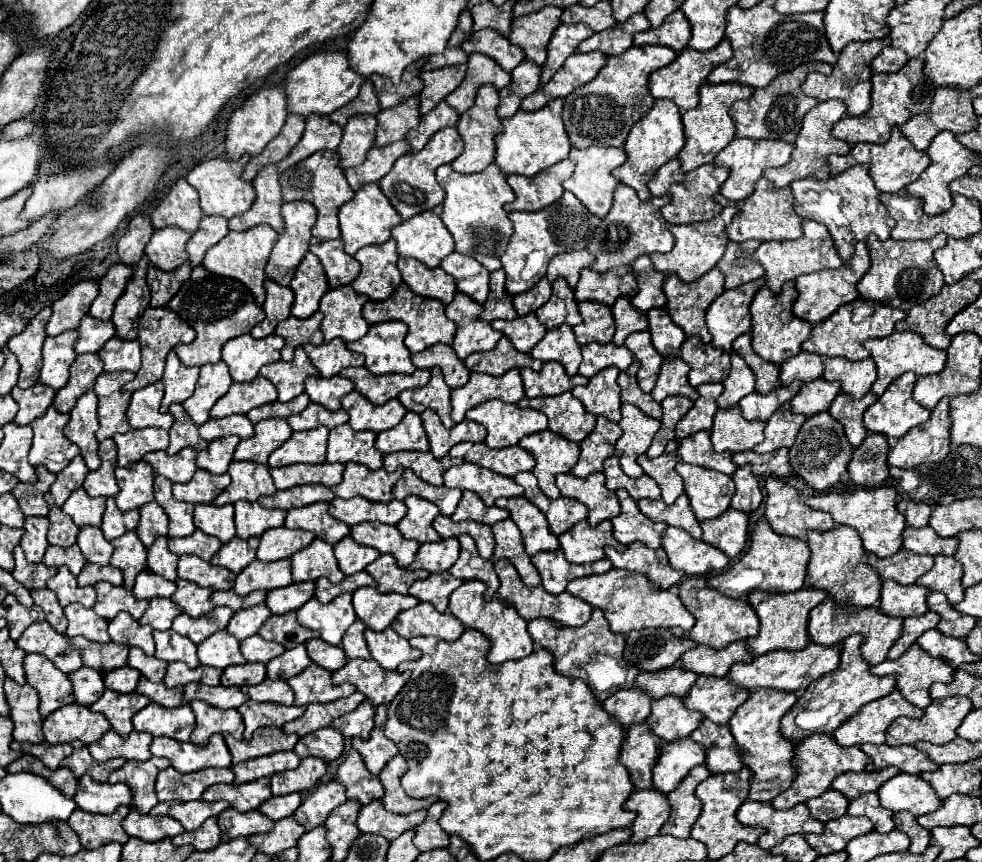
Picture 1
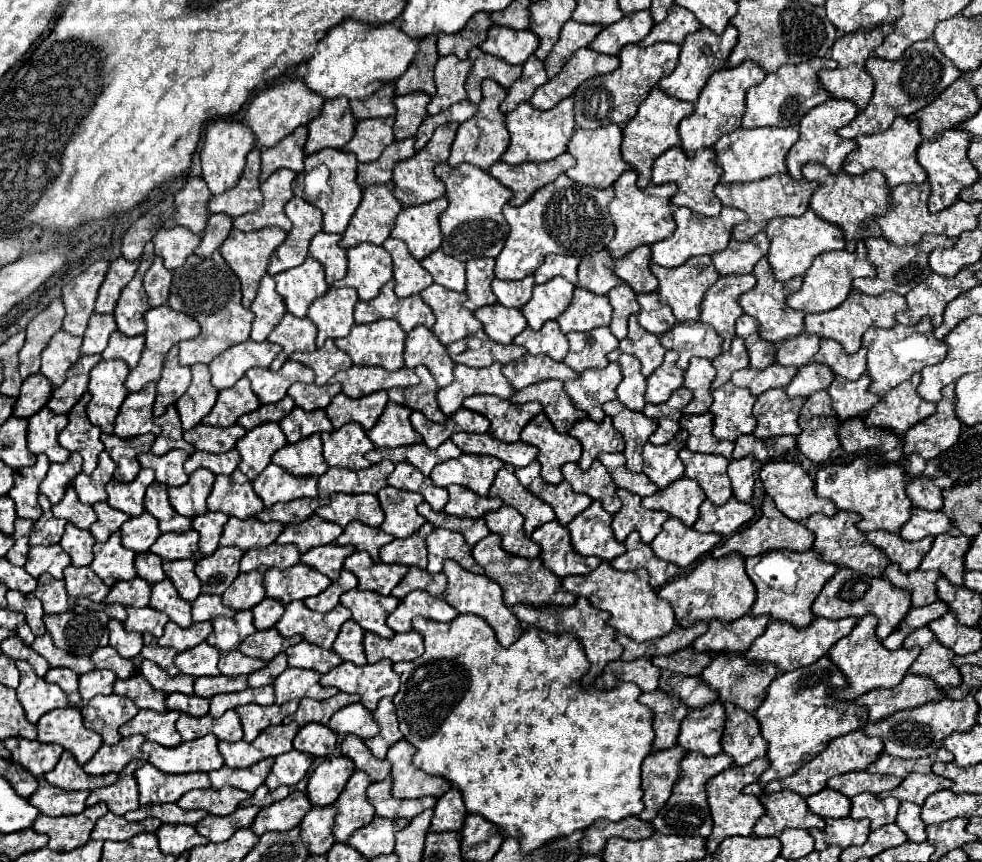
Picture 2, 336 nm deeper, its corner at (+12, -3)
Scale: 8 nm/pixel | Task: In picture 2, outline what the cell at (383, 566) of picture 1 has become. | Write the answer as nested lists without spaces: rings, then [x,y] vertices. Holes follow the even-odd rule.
[[[356,551],[344,561],[344,569],[358,577],[358,589],[376,591],[380,595],[390,595],[390,591],[402,581],[408,567],[406,565],[386,565],[374,563],[370,555]]]

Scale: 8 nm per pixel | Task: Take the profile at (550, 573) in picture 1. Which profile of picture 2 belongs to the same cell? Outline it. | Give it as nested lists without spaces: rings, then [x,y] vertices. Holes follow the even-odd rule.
[[[558,521],[538,527],[530,539],[540,545],[540,559],[544,567],[560,579],[568,575],[590,575],[602,563],[598,557],[582,557],[574,553],[570,545],[570,531]]]

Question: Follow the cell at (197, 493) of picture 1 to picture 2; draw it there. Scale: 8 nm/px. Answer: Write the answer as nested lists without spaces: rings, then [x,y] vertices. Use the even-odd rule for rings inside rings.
[[[196,469],[190,475],[188,483],[168,489],[170,505],[174,507],[176,513],[180,513],[184,517],[196,517],[200,513],[206,513],[208,511],[206,509],[206,497],[212,491],[212,483],[214,483],[212,471]]]

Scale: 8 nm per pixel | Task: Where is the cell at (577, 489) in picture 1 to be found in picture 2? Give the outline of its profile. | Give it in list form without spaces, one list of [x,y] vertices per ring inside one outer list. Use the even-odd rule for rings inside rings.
[[[594,461],[588,471],[580,471],[576,463],[566,463],[562,465],[562,473],[576,493],[584,493],[592,499],[598,499],[604,511],[612,515],[618,513],[620,499],[616,495],[616,485],[600,461]]]

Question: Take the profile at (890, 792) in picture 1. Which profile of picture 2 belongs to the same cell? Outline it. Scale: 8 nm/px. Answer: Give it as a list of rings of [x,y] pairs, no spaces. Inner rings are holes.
[[[910,773],[908,777],[904,777],[904,781],[890,791],[884,791],[878,795],[878,799],[886,799],[886,797],[896,797],[900,801],[912,801],[918,805],[924,805],[926,797],[942,791],[942,789],[950,789],[952,783],[950,779],[942,779],[934,773],[930,775],[922,775],[922,773]]]

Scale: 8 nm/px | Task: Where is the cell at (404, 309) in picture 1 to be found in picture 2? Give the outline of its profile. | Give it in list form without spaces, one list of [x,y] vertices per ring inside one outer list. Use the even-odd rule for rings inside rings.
[[[388,281],[376,299],[372,301],[358,301],[354,307],[356,323],[370,323],[378,319],[396,319],[400,327],[410,333],[414,327],[424,325],[432,329],[436,317],[432,309],[422,301],[420,295],[400,299],[394,295],[394,281]]]

